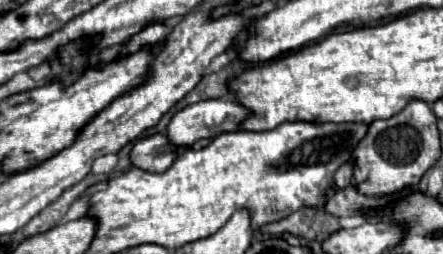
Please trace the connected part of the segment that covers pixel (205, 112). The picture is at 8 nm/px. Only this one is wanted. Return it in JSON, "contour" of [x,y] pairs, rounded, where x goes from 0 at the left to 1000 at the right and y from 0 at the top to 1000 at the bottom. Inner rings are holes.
{"contour":[[[456,394],[447,409],[420,417],[397,441],[379,488],[379,543],[397,575],[433,575],[451,543],[488,543],[506,520],[533,520],[546,504],[546,480],[564,457],[564,433],[537,402],[519,394]]]}

